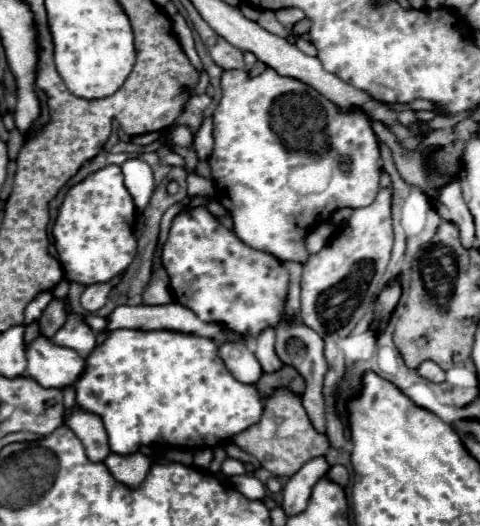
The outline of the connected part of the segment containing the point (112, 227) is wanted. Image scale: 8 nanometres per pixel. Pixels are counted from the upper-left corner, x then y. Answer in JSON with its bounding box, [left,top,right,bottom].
[52,166,136,286]

